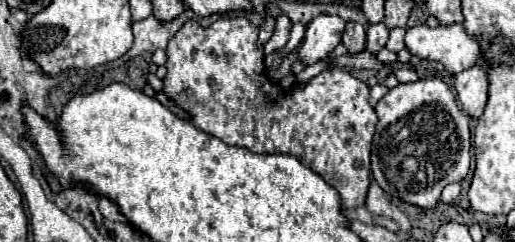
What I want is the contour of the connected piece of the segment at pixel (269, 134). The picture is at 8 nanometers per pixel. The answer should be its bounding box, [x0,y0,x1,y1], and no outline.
[164,17,378,209]

